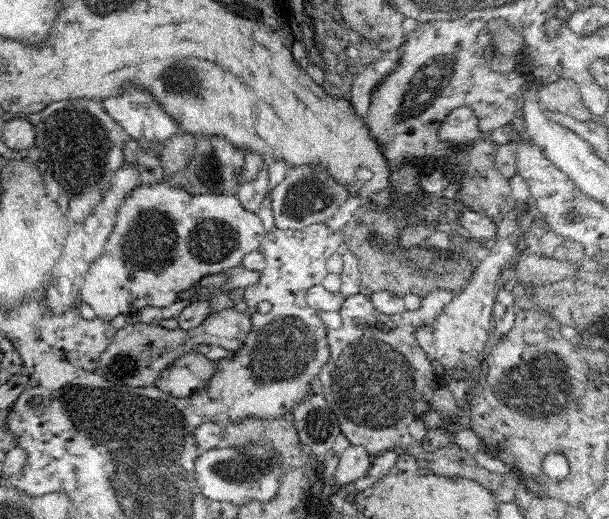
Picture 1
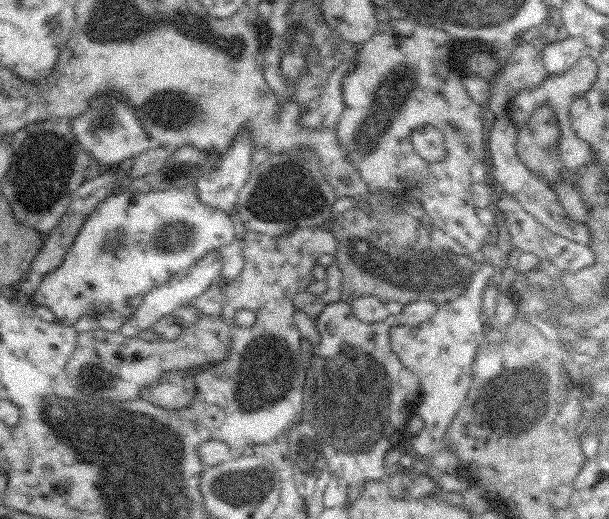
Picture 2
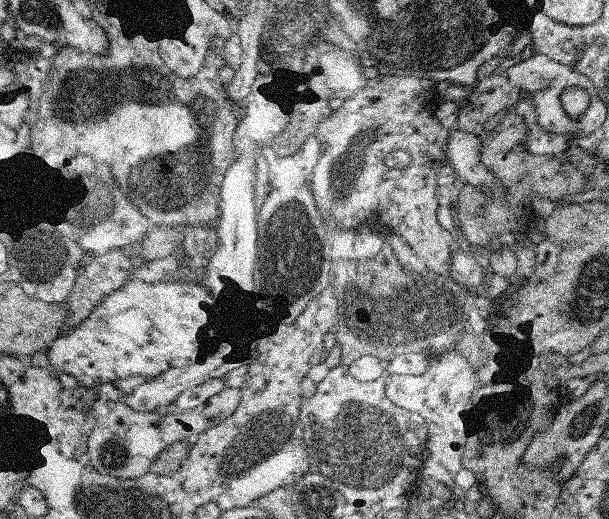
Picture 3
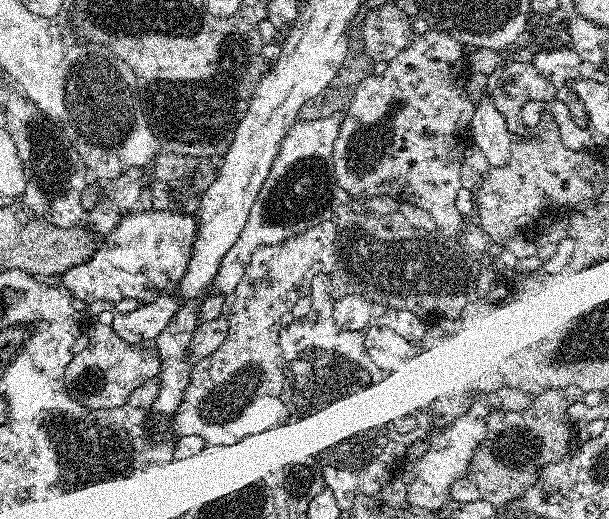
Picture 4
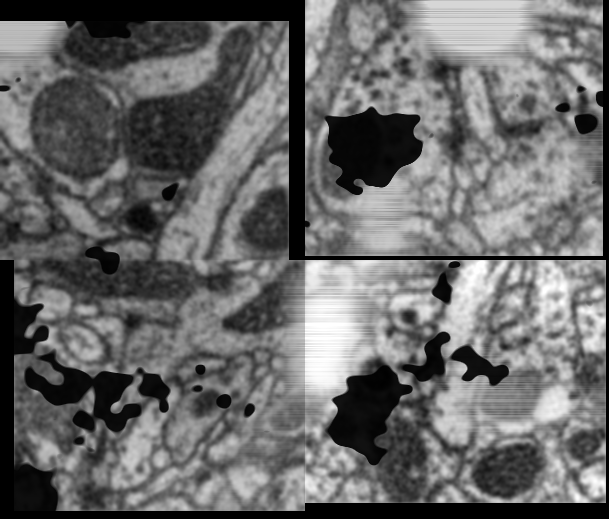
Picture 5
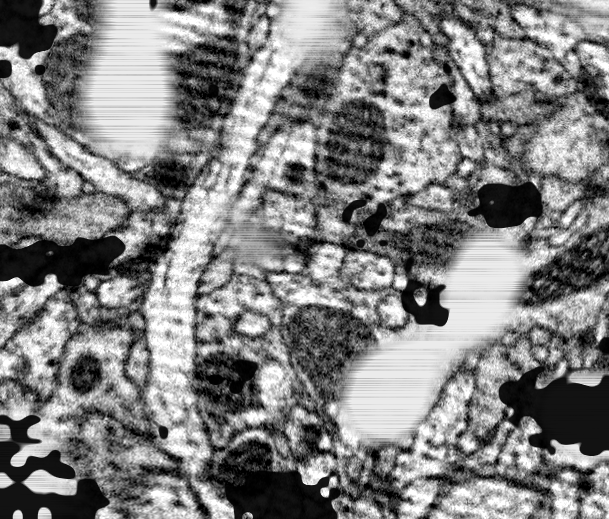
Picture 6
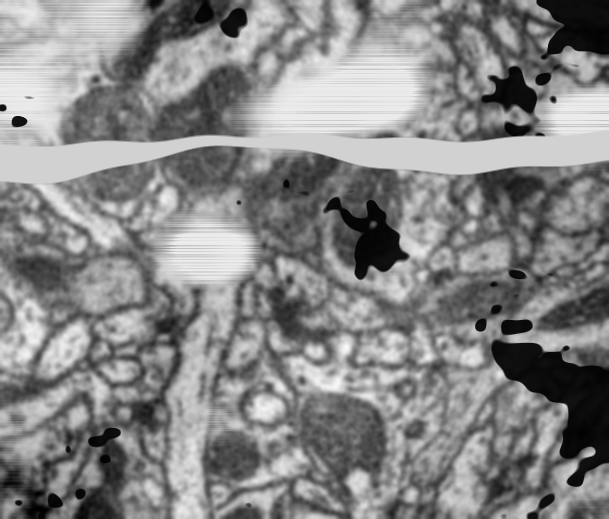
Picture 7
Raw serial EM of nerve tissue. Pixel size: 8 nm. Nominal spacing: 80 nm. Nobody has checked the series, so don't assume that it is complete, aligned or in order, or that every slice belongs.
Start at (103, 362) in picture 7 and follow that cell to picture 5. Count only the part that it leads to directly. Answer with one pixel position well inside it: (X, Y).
(410, 310)

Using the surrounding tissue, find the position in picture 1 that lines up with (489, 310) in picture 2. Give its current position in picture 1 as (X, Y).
(501, 301)

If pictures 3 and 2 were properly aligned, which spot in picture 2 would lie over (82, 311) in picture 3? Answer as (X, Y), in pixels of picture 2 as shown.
(70, 238)

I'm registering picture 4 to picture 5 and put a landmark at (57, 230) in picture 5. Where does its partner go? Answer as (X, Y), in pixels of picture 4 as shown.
(83, 216)

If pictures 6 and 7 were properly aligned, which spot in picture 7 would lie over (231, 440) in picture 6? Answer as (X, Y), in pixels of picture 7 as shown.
(224, 500)

